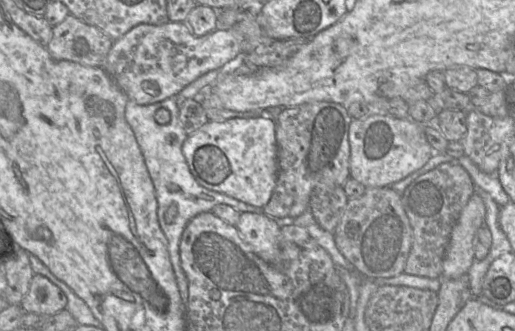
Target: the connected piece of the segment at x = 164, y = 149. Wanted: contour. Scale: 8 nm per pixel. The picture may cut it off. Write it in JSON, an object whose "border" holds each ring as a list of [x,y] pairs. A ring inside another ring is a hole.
{"border":[[[170,97],[161,102],[148,105],[139,105],[129,100],[125,108],[125,118],[134,132],[144,156],[147,170],[155,187],[156,199],[158,201],[157,216],[159,225],[168,240],[170,260],[178,289],[185,306],[187,306],[188,280],[181,266],[180,240],[188,222],[203,212],[212,211],[213,208],[219,204],[229,205],[239,213],[262,213],[263,208],[252,206],[226,194],[207,189],[196,181],[182,151],[183,144],[188,138],[188,134],[179,120],[178,98]],[[159,108],[169,110],[171,114],[169,123],[162,125],[155,121],[154,115]],[[172,205],[176,205],[178,214],[174,222],[168,224],[165,220],[165,213]]]}

